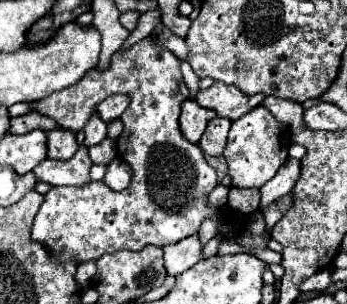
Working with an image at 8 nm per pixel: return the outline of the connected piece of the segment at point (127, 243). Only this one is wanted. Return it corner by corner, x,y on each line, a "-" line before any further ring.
148,36
136,42
134,46
130,46
128,50
118,50
112,56
112,62
106,70
94,68
90,70
90,74
86,74
86,78
82,78
82,82
78,82
78,86
70,86
66,90
60,90
58,94
50,94
50,98
42,98
30,104
32,110
56,120
58,126
72,132
80,132
88,122
88,114
94,112
94,108
102,100
114,94
126,94
130,98
130,104
122,114
124,138
120,134
120,138
116,140
116,148
118,148
118,156
124,162
128,162
128,166
132,168
132,186
124,192
114,192
104,182
90,182
88,186
56,186
56,188
50,188
50,192
44,196
44,202
34,218
32,240
46,246
48,252
56,256
58,262
72,260
76,264
82,264
88,260
98,260
104,254
118,252
124,248
142,250
148,244
154,244
154,246
176,244
186,236
196,234
202,220
208,216
220,218
218,232
224,234
228,242
238,242
248,248
268,246
268,240
270,240
268,232
264,232
260,238
250,238
246,222
238,214
230,210
220,212
218,208
208,206
208,194
216,186
216,172
206,162
202,150
196,144
188,142
180,132
178,116
180,116
182,102
186,100
180,92
180,82
182,82
180,60
168,48
160,46
152,36

